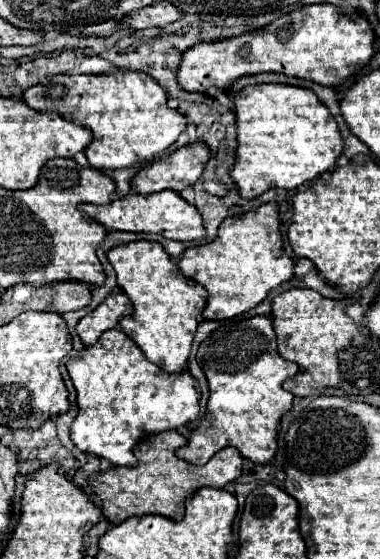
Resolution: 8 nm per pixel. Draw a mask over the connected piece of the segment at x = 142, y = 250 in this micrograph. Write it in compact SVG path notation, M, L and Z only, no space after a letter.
M138 240L108 250L108 260L116 270L120 288L134 304L132 316L120 320L120 328L140 346L144 356L164 372L184 372L196 328L206 308L208 292L198 282L180 274L170 254L160 242Z

